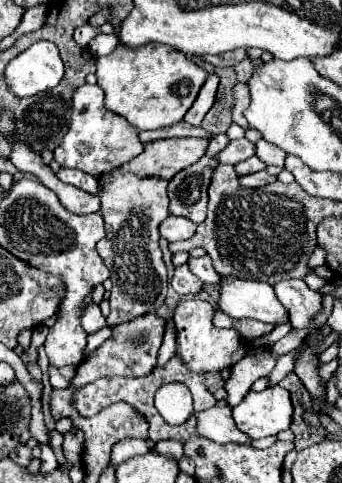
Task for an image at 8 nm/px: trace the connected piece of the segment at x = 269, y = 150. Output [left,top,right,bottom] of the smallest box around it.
[256,139,286,167]

